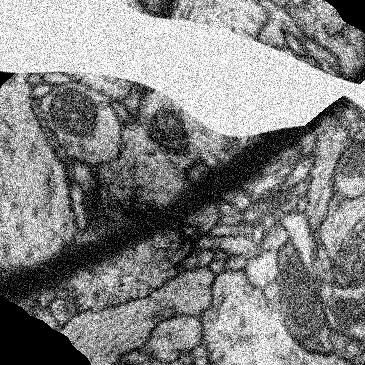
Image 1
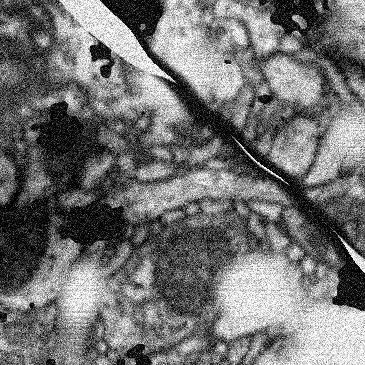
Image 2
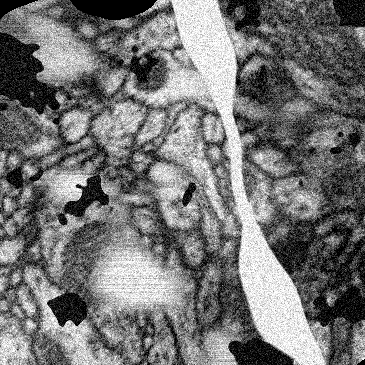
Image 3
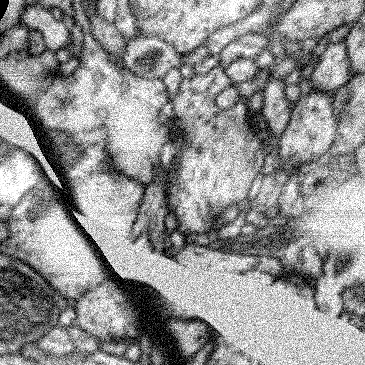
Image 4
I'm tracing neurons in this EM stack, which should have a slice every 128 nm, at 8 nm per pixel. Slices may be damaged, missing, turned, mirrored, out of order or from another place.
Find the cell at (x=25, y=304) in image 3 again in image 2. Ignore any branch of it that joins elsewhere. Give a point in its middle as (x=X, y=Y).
(x=193, y=346)

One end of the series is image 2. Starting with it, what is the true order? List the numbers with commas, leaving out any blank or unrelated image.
2, 3, 4, 1

